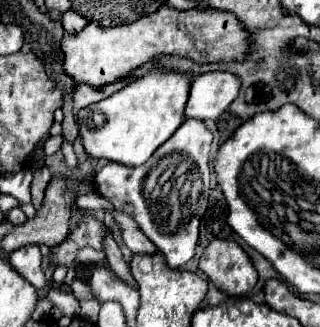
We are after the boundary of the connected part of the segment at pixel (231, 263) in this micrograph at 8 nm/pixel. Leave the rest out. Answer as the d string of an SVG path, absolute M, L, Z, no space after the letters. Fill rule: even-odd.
M212 240L204 248L200 270L230 296L246 296L258 282L250 256L234 240Z

